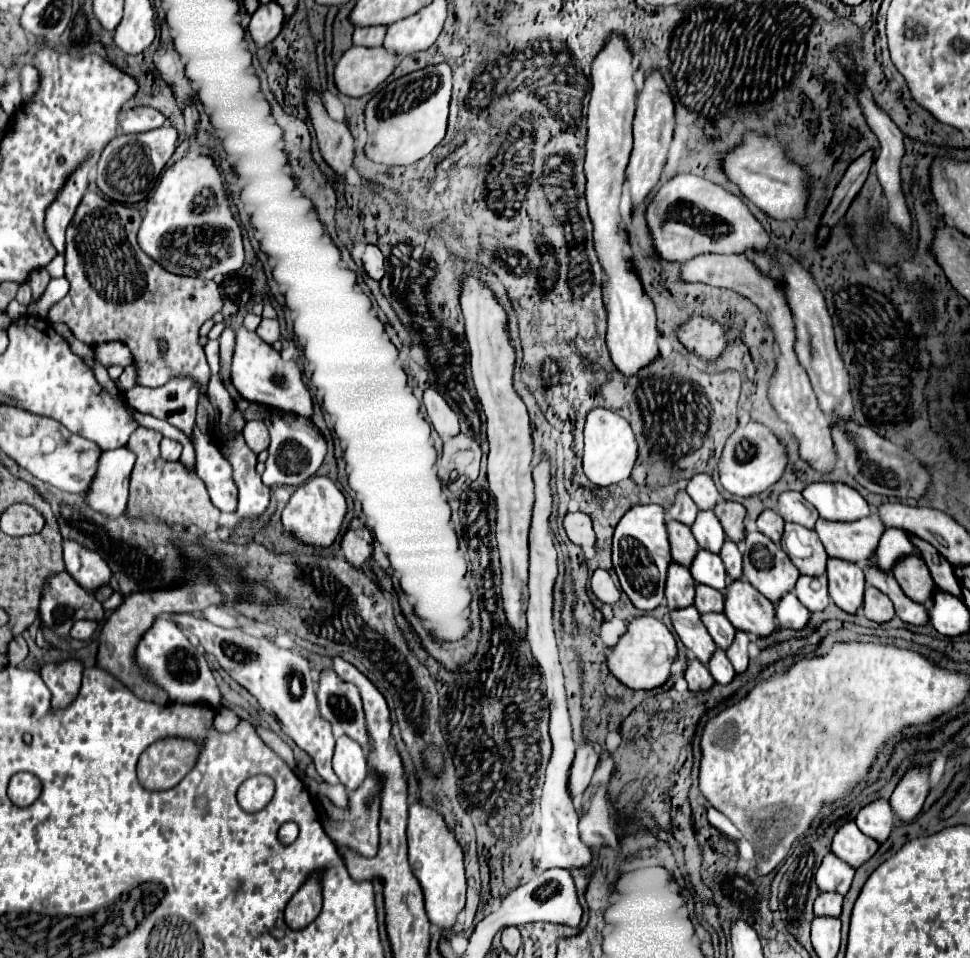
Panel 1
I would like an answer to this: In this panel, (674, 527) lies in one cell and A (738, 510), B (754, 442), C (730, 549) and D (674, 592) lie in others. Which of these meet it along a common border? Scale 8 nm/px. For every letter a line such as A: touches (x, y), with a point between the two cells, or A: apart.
A: apart
B: apart
C: apart
D: touches (680, 563)

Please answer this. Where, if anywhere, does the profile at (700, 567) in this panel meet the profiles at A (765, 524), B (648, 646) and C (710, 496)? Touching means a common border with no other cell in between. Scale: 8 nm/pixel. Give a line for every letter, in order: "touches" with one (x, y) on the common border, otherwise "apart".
A: apart
B: apart
C: apart

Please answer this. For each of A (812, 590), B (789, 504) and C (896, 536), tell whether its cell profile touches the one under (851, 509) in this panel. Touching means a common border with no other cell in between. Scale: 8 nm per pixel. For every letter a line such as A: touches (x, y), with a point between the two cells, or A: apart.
A: apart
B: touches (810, 503)
C: apart

